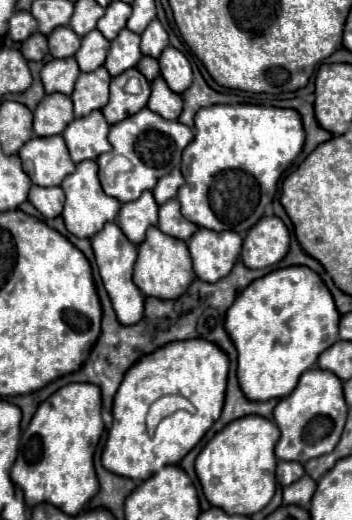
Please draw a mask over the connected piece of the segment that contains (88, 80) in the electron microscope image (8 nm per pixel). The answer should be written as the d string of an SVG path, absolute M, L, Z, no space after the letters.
M101 66L93 72L81 72L71 94L75 116L87 116L91 110L101 110L109 100L109 72Z

